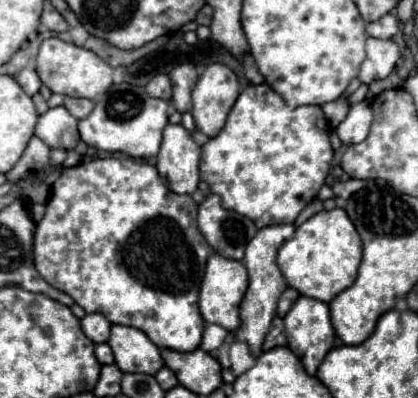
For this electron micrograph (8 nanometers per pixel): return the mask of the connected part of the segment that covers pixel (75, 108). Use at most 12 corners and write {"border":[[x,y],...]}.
{"border":[[64,97],[76,119],[84,119],[94,109],[90,99]]}

